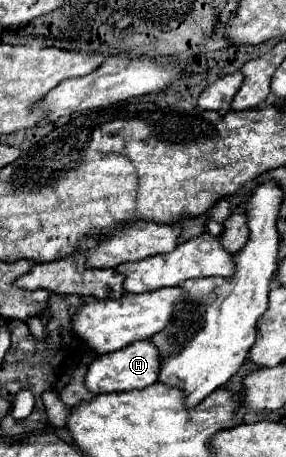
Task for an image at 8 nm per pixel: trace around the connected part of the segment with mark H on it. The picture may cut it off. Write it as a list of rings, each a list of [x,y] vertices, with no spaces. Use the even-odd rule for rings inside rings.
[[[135,341],[127,345],[125,349],[99,355],[85,375],[85,387],[99,395],[99,393],[113,393],[113,391],[133,391],[143,389],[159,381],[159,369],[161,369],[161,353],[151,341]]]

